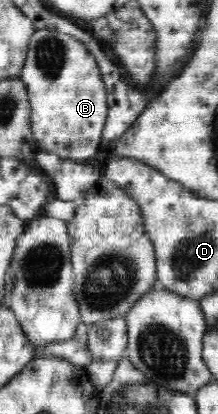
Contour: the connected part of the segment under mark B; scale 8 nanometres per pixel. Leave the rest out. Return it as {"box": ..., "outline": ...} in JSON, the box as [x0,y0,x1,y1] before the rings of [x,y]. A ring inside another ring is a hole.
{"box":[20,30,109,162],"outline":[[[35,30],[29,42],[26,62],[22,67],[20,79],[26,85],[29,103],[31,104],[30,125],[38,150],[57,154],[61,159],[75,160],[79,162],[84,162],[86,161],[86,158],[94,157],[94,152],[100,150],[98,146],[100,146],[102,131],[105,130],[105,122],[109,111],[109,101],[107,100],[107,90],[104,81],[102,80],[102,73],[100,73],[100,69],[98,68],[98,64],[96,64],[96,60],[94,60],[94,56],[86,50],[86,46],[84,46],[82,42],[78,42],[76,38],[72,38],[72,36],[68,36],[68,34],[62,34],[62,32],[56,32],[56,30]],[[76,132],[80,132],[80,136],[82,136],[80,142],[76,142]]]}

